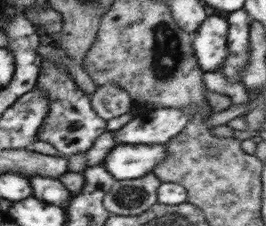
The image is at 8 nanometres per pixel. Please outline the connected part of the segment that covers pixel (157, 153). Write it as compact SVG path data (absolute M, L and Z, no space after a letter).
M119 144L102 164L115 180L127 180L148 175L164 160L165 144Z

